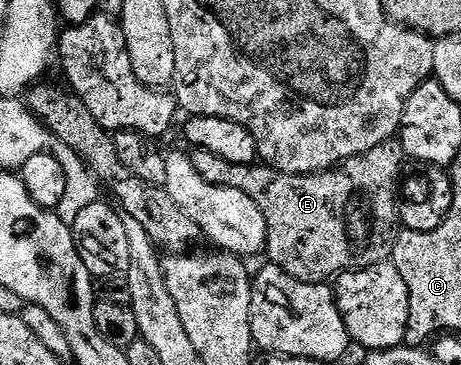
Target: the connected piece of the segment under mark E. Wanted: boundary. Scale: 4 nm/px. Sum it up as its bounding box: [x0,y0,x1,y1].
[211,138,405,284]

